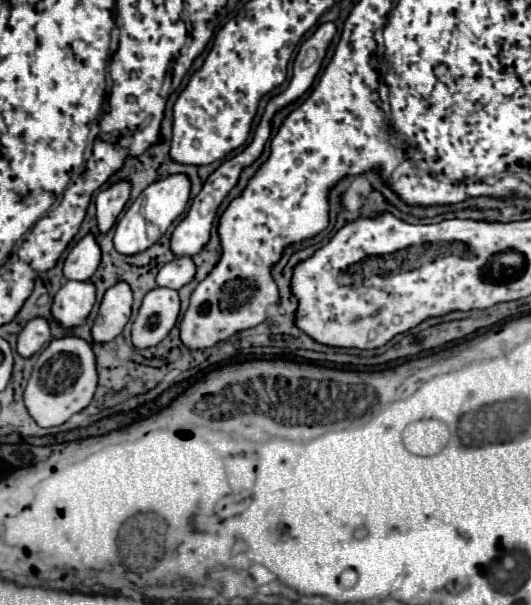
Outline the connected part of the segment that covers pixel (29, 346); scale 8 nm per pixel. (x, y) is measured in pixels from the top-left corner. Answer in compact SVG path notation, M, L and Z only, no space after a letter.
M41 317L31 319L17 337L17 353L21 357L31 357L37 351L41 351L49 343L49 339L51 339L51 331L47 321Z

